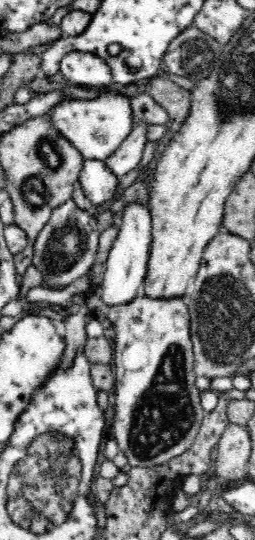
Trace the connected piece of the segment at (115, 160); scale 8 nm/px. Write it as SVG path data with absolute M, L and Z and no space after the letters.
M146 123L134 126L130 135L122 141L120 147L108 159L104 160L104 166L112 171L114 176L120 178L138 167L144 151L146 140Z

